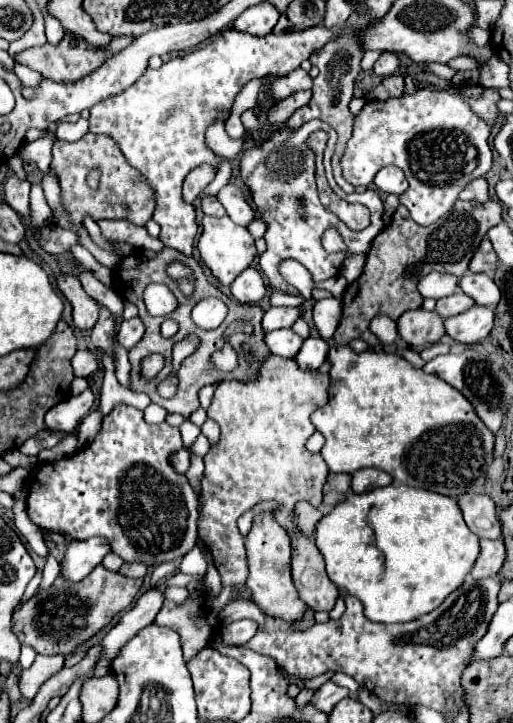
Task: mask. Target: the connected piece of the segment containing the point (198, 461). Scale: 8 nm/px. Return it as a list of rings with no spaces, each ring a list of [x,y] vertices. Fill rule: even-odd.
[[[192,446],[186,448],[186,450],[190,454],[190,467],[185,473],[190,485],[193,487],[194,491],[197,493],[197,498],[199,501],[199,509],[201,508],[201,501],[200,501],[200,480],[204,472],[204,462],[203,458],[200,456],[195,455],[192,452]]]

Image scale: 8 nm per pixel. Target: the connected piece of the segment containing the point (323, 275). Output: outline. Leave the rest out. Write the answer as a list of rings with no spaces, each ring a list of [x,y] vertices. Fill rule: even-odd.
[[[307,121],[299,129],[285,129],[283,133],[277,133],[277,137],[267,139],[263,143],[263,147],[267,145],[265,151],[259,151],[259,147],[257,147],[257,151],[251,149],[251,153],[243,151],[243,157],[239,163],[241,181],[247,185],[251,199],[257,205],[259,219],[267,225],[267,231],[265,231],[267,251],[261,255],[261,261],[259,261],[261,271],[269,279],[269,285],[273,289],[279,289],[279,291],[291,293],[291,295],[297,295],[297,289],[281,277],[281,273],[279,273],[281,261],[285,261],[285,259],[299,261],[311,273],[313,281],[319,283],[319,281],[335,277],[343,265],[343,259],[345,259],[343,251],[327,253],[323,249],[321,235],[329,227],[335,227],[339,231],[339,235],[343,237],[347,249],[351,253],[367,253],[373,237],[377,237],[377,233],[383,229],[383,225],[381,225],[383,201],[379,197],[379,191],[375,191],[375,189],[367,189],[365,193],[351,193],[351,195],[345,195],[341,191],[341,195],[349,201],[359,201],[363,205],[371,205],[371,223],[363,231],[349,231],[347,227],[343,227],[337,221],[337,217],[333,217],[333,213],[325,211],[325,207],[321,205],[319,195],[317,195],[317,187],[315,187],[315,153],[307,145],[309,135],[319,129],[329,133],[331,153],[333,153],[335,143],[337,143],[335,129],[323,121]],[[271,143],[275,143],[275,147],[271,147]]]

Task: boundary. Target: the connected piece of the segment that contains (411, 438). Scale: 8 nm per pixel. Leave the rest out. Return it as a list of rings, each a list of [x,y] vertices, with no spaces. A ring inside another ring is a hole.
[[[330,346],[327,361],[331,365],[329,403],[311,415],[311,423],[325,437],[321,457],[331,473],[353,473],[363,467],[375,467],[387,471],[403,485],[429,489],[447,497],[483,489],[485,473],[493,463],[495,437],[477,421],[469,401],[449,383],[423,369],[415,369],[399,355],[383,351],[369,349],[355,353],[349,346]]]

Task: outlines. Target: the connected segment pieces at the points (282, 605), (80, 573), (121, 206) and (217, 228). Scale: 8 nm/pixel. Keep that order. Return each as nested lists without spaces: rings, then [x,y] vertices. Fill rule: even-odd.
[[[261,511],[253,517],[253,527],[245,537],[247,561],[249,561],[249,579],[247,587],[251,589],[253,601],[273,617],[281,617],[287,621],[297,621],[303,617],[305,603],[299,599],[297,589],[291,579],[291,569],[277,571],[277,565],[291,565],[291,543],[285,529],[275,521],[273,513]]]
[[[93,537],[87,541],[73,541],[61,561],[61,573],[71,581],[81,581],[89,571],[93,571],[103,557],[111,553],[111,545],[103,537]]]
[[[87,133],[75,143],[69,141],[57,141],[53,145],[53,171],[59,177],[61,183],[61,197],[63,205],[69,211],[71,219],[75,223],[81,223],[83,215],[91,215],[93,219],[127,219],[135,225],[145,225],[151,219],[153,203],[145,193],[153,193],[145,181],[133,171],[125,157],[121,157],[121,149],[117,149],[117,143],[111,137],[101,137]],[[99,167],[101,169],[101,181],[99,189],[93,191],[87,187],[85,177],[89,169]]]
[[[203,217],[201,219],[201,225],[203,225],[203,233],[199,237],[199,253],[201,253],[201,259],[203,263],[209,267],[211,275],[221,283],[221,285],[231,285],[233,279],[245,271],[251,261],[255,259],[257,251],[255,251],[255,243],[253,243],[253,237],[251,233],[241,227],[241,225],[235,225],[233,221],[229,221],[229,217]]]

